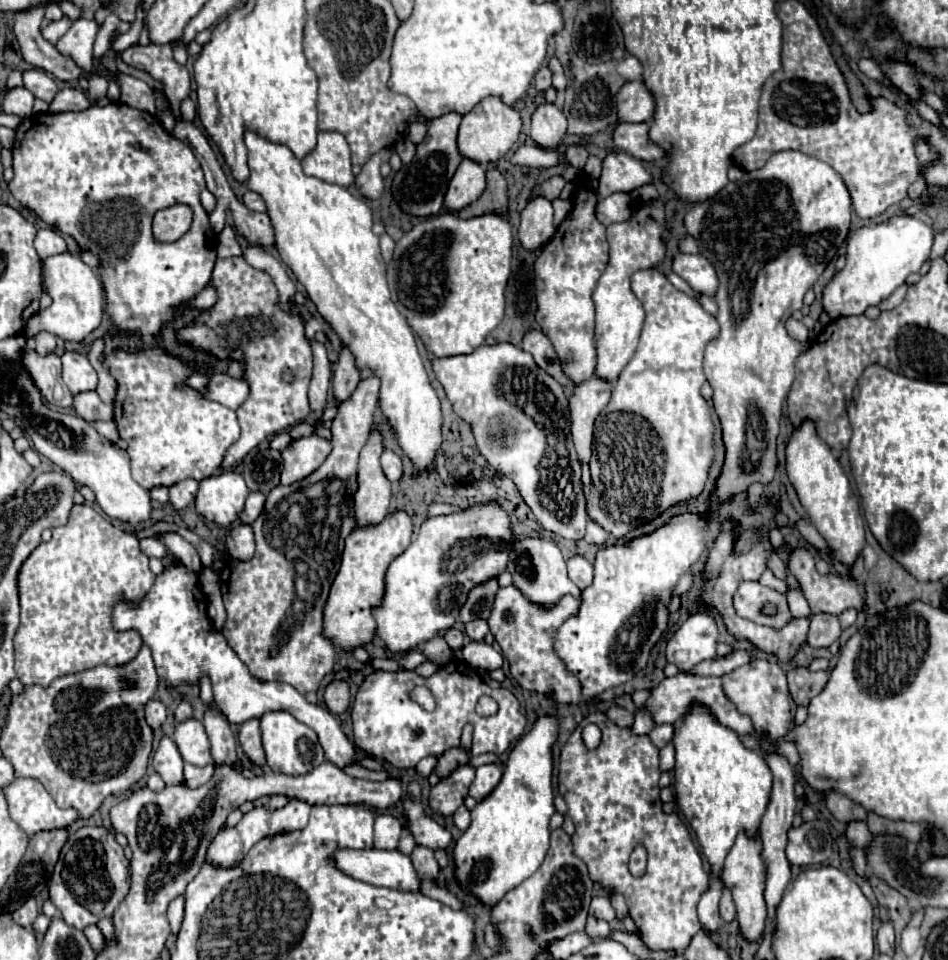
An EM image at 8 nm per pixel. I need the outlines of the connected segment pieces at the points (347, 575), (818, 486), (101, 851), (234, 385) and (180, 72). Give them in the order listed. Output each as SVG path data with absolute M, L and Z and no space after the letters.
M405 510L389 512L383 522L355 528L347 540L341 558L341 568L333 580L327 604L325 604L325 634L337 648L353 650L373 640L375 620L371 608L383 598L383 578L387 566L407 550L411 544L413 520Z
M803 422L799 430L793 430L787 442L785 454L787 454L785 468L787 468L789 480L795 486L797 496L811 518L811 524L833 548L831 558L851 566L865 544L865 528L859 526L859 500L853 494L851 484L849 484L849 496L847 496L847 476L839 460L833 456L829 444L817 436L813 422Z
M81 826L61 850L49 882L49 896L61 918L69 926L83 930L89 924L97 924L99 918L111 918L129 892L129 876L129 860L117 844L115 834L103 826Z
M213 374L209 378L209 384L207 384L207 390L203 392L203 396L207 400L213 400L213 402L219 402L231 410L237 410L243 400L247 398L249 394L249 388L247 388L247 382L245 380L235 380L227 374Z
M135 44L127 48L121 54L123 62L149 72L155 80L165 84L165 94L175 110L175 116L179 118L179 104L189 96L191 78L185 66L177 64L173 58L173 46L171 44Z

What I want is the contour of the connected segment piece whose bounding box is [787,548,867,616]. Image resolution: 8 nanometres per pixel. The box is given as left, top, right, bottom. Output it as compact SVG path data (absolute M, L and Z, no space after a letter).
M793 548L789 554L789 572L799 580L801 592L809 602L811 616L827 612L827 614L841 614L847 608L855 608L857 612L865 612L865 586L853 578L841 578L839 574L819 574L815 568L815 556L807 548Z

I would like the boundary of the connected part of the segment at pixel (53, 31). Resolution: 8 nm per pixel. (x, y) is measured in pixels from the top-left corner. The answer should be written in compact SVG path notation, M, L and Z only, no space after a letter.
M61 18L61 20L57 20L57 22L51 22L49 26L45 26L45 34L43 34L43 38L45 38L47 42L55 44L55 42L57 42L57 40L71 28L71 24L73 24L71 18Z

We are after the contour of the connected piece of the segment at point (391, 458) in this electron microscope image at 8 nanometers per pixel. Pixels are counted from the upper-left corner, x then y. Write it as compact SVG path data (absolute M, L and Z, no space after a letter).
M385 450L383 456L381 456L381 466L383 466L385 476L387 476L391 482L401 480L401 476L403 476L403 460L401 460L395 452Z

